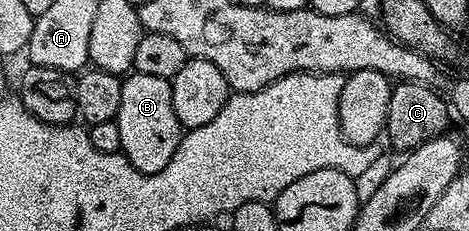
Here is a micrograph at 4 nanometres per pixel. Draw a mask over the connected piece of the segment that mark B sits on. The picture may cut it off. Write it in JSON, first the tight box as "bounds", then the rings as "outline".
{"bounds":[114,73,182,174],"outline":[[[129,73],[122,81],[122,104],[118,104],[114,121],[122,135],[120,149],[123,157],[127,158],[129,166],[133,166],[137,174],[160,174],[162,168],[170,164],[170,156],[174,156],[182,137],[182,127],[178,116],[174,116],[169,79]]]}

